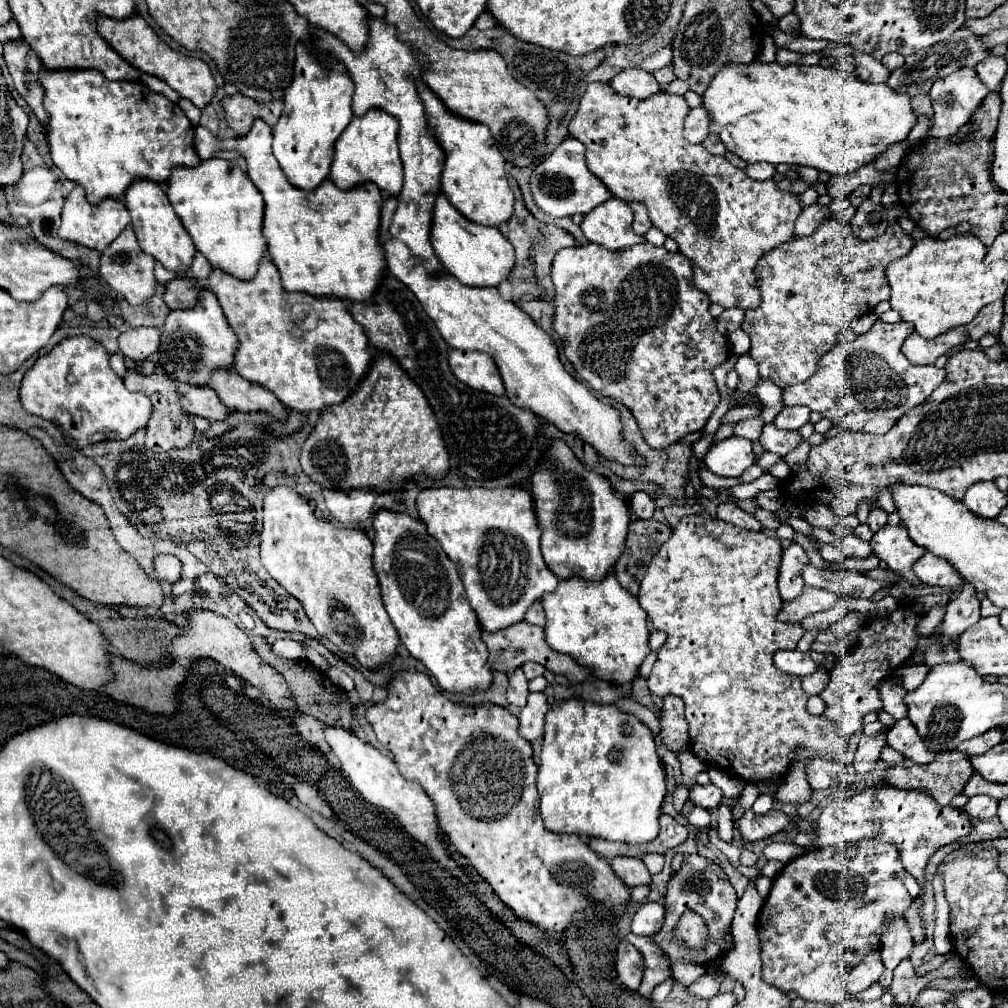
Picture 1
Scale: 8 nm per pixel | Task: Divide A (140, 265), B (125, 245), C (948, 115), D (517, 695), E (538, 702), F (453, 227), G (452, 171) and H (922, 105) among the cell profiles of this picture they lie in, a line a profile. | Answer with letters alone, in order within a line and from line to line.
A B
C
D
E
F
G
H

